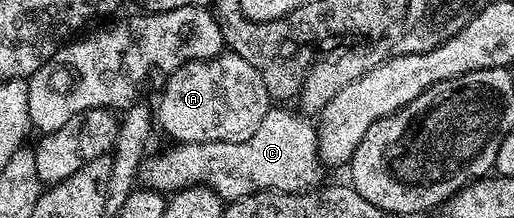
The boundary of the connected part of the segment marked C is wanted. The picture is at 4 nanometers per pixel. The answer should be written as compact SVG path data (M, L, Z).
M271 109L264 121L260 121L260 129L256 129L248 141L175 142L170 145L174 147L159 155L151 154L143 162L141 182L149 190L163 193L199 185L211 187L224 201L243 199L257 191L308 191L317 188L323 182L324 172L322 158L318 156L318 129L305 114L294 111Z

